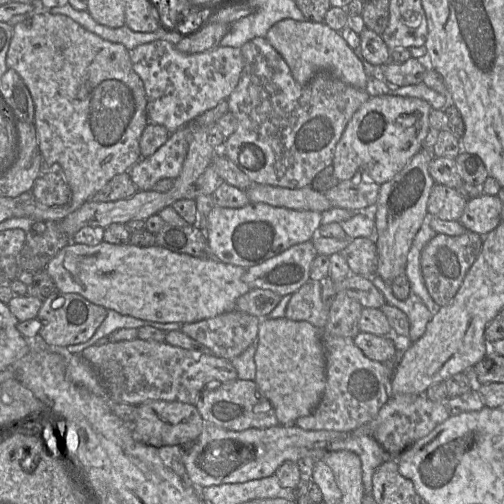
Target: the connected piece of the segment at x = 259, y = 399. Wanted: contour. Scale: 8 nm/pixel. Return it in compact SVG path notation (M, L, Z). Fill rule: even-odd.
M236 379L222 383L213 390L203 391L195 406L207 424L232 431L250 428L270 428L279 425L275 409L257 386L255 380Z

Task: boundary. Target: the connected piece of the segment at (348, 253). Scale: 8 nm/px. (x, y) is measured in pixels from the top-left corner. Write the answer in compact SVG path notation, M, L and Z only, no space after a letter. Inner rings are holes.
M374 238L351 239L348 246L340 251L347 261L351 274L373 278L377 274L378 254Z

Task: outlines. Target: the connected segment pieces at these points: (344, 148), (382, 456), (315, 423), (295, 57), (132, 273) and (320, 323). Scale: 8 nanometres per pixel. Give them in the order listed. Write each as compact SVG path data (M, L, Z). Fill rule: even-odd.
M389 94L370 96L354 113L336 145L332 162L335 176L340 181L351 180L357 172L361 171L361 179L364 182L373 180L382 185L391 180L423 148L424 139L430 128L429 115L431 111L431 105L419 98Z
M350 433L347 437L334 441L328 451L349 450L361 459L364 494L372 493L372 476L376 468L389 460L391 455L371 436Z
M322 330L322 343L326 359L326 388L318 407L310 415L298 418L295 424L304 430L353 432L374 419L390 398L391 369L388 364L368 358L351 337L335 336Z
M283 19L275 23L265 36L269 44L283 57L292 77L300 85L306 85L321 71L327 71L341 81L359 89L366 89L368 76L363 63L349 47L340 32L324 22L296 21Z
M102 241L88 246L70 242L45 269L59 292L77 293L106 310L159 323L194 323L231 312L238 298L250 291L243 281L248 268L176 253L157 244L137 247Z
M309 279L292 294L285 317L294 321L307 321L323 329L328 321L330 307L323 303L321 293L322 282Z

